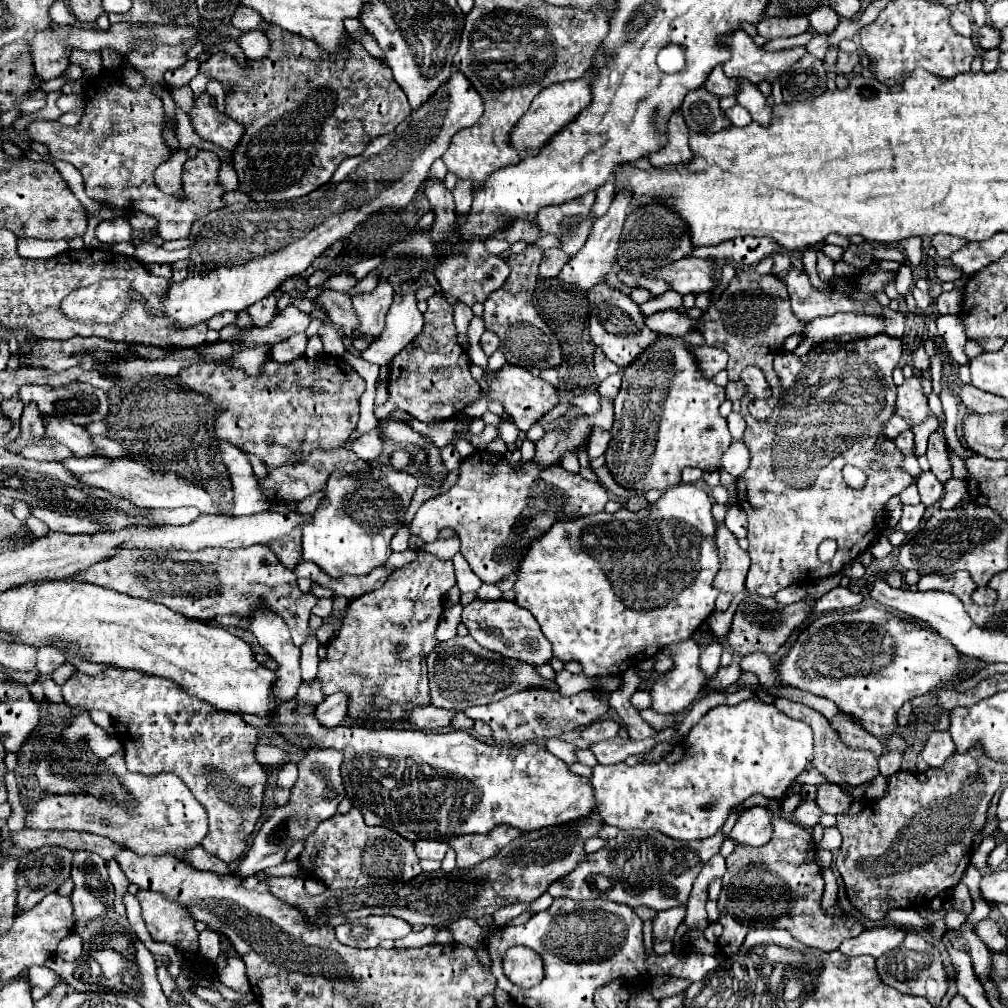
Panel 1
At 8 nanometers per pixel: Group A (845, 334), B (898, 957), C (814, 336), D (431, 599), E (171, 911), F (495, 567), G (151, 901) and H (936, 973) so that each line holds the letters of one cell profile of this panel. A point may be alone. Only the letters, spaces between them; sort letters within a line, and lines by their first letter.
A C
B H
D
E G
F

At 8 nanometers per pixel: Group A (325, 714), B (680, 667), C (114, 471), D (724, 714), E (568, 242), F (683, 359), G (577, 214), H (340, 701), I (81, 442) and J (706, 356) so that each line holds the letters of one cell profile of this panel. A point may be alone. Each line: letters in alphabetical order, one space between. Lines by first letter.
A H
B
C
D
E G
F
I
J

